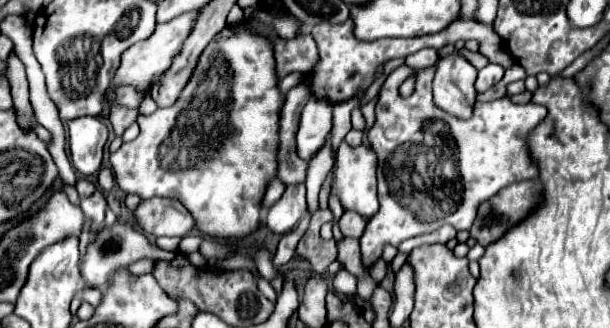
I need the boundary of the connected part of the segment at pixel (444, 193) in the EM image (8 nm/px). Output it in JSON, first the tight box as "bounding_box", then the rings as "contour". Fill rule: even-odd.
{"bounding_box":[359,65,545,273],"contour":[[[401,65],[387,77],[379,91],[375,123],[367,131],[367,139],[379,159],[377,181],[381,207],[367,221],[365,233],[359,239],[367,273],[381,259],[385,245],[397,247],[411,237],[437,231],[445,223],[457,231],[467,231],[479,203],[491,199],[511,183],[539,179],[539,167],[531,159],[527,139],[545,119],[545,107],[537,103],[515,105],[505,95],[495,101],[475,103],[469,119],[457,119],[435,105],[431,89],[433,73],[433,67],[415,73]],[[411,75],[417,77],[415,93],[401,97],[399,85]]]}

